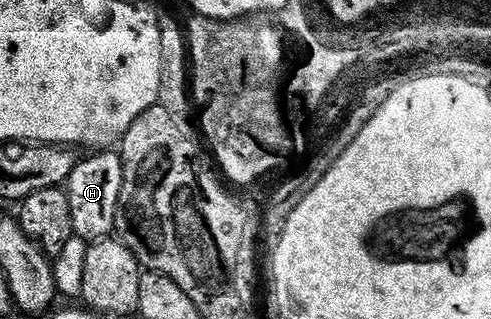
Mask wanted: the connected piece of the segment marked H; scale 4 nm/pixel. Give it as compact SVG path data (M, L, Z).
M97 150L78 159L63 185L67 194L67 206L71 206L73 235L92 242L104 240L113 232L115 206L119 202L119 186L122 182L123 166L116 151Z

